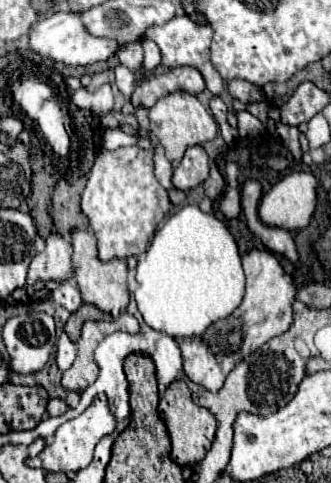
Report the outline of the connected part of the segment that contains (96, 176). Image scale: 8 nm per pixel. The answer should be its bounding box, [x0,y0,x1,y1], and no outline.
[82,146,172,262]

